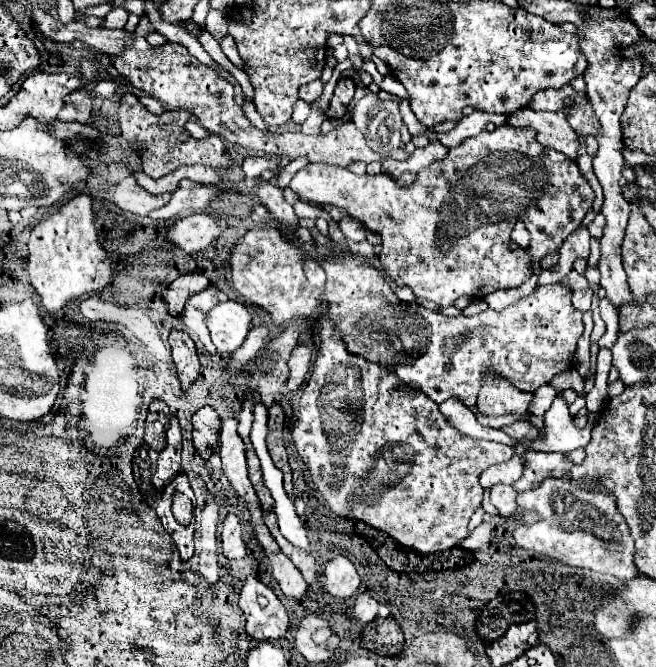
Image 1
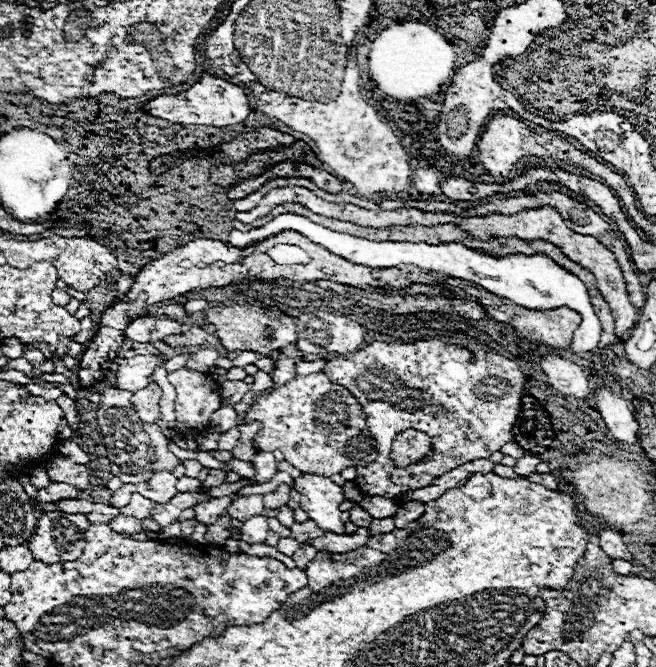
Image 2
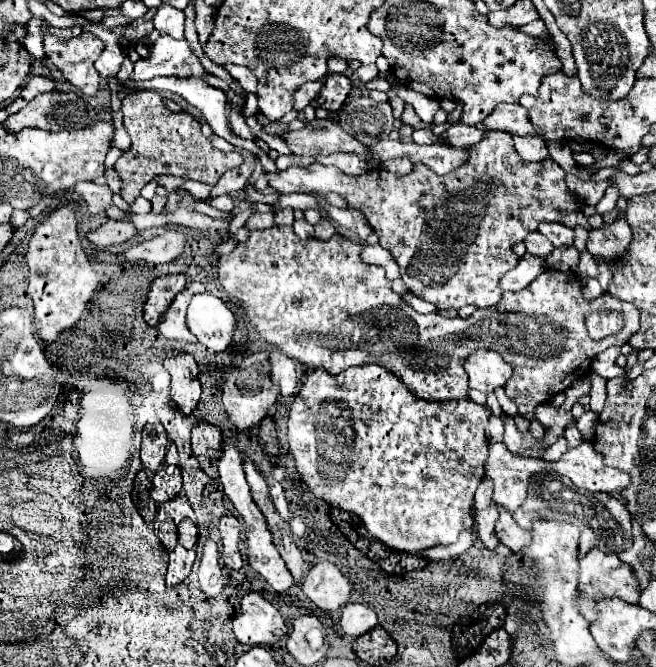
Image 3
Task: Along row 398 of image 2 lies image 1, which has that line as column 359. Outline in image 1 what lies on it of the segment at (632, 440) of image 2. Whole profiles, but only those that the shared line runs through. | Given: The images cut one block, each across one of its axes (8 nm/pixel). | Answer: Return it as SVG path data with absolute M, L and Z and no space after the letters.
M358 594L356 596L356 602L354 602L354 618L360 624L370 624L376 618L388 618L388 616L390 616L390 608L388 606L378 604L368 594Z

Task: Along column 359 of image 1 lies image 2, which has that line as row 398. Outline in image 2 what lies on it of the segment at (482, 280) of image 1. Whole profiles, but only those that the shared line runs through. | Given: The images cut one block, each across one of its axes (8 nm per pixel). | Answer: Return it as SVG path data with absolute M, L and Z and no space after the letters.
M184 368L170 372L168 382L176 388L176 430L184 438L194 438L208 428L212 412L222 406L220 386L210 374L188 372Z

